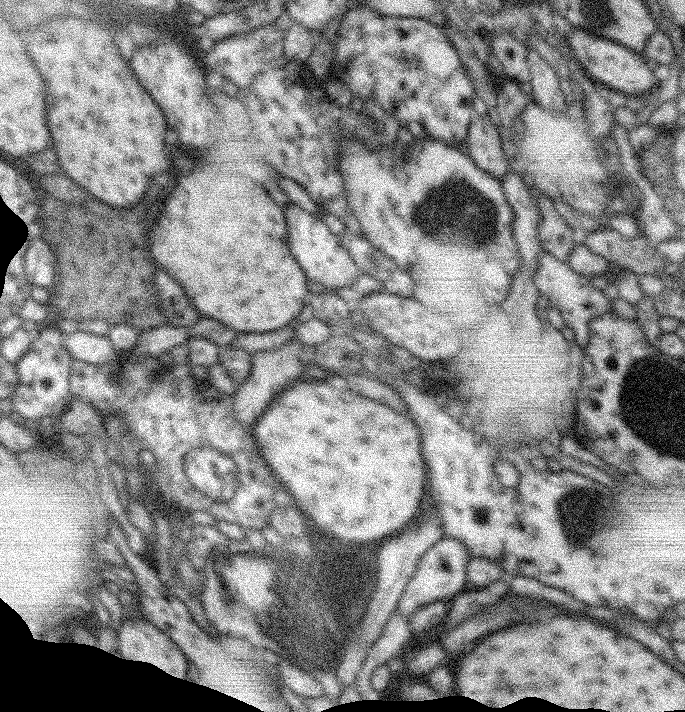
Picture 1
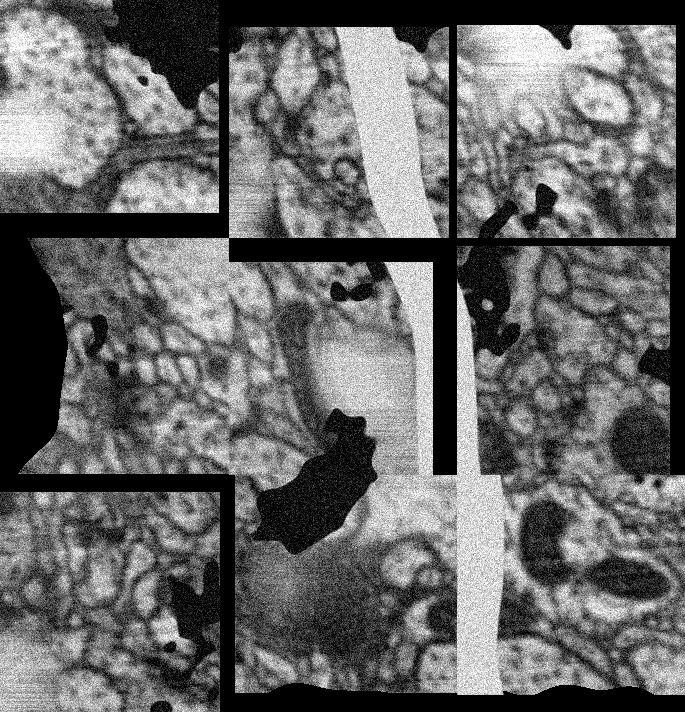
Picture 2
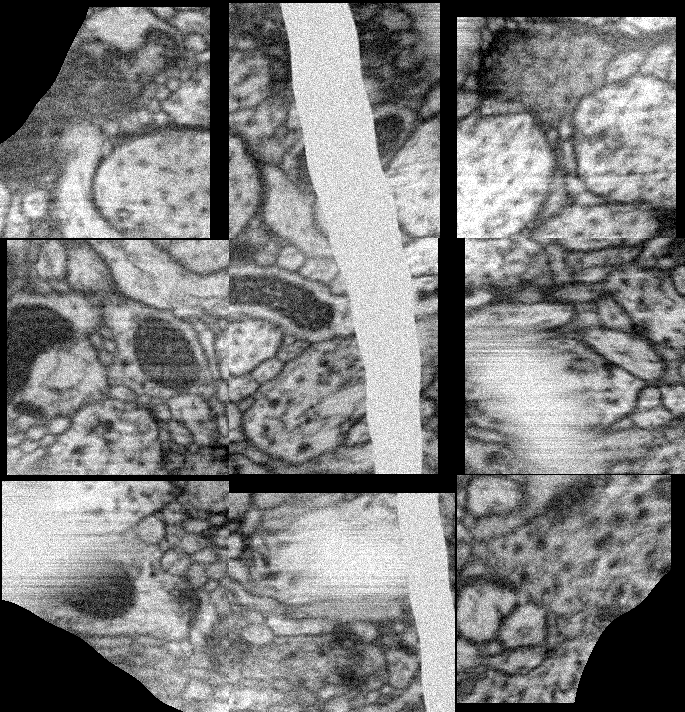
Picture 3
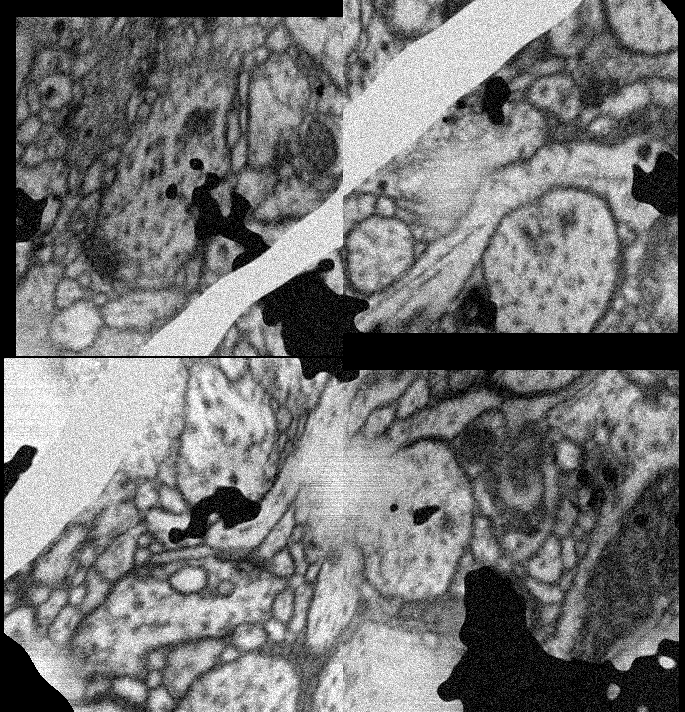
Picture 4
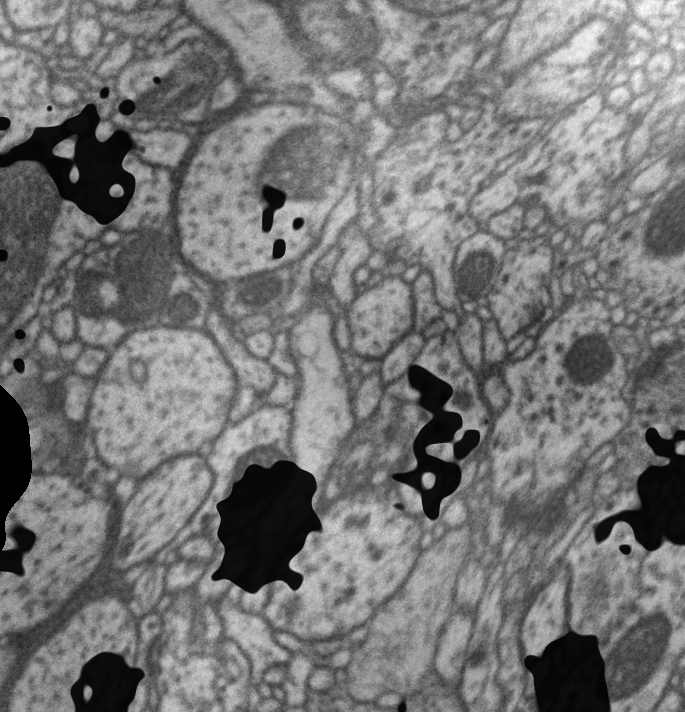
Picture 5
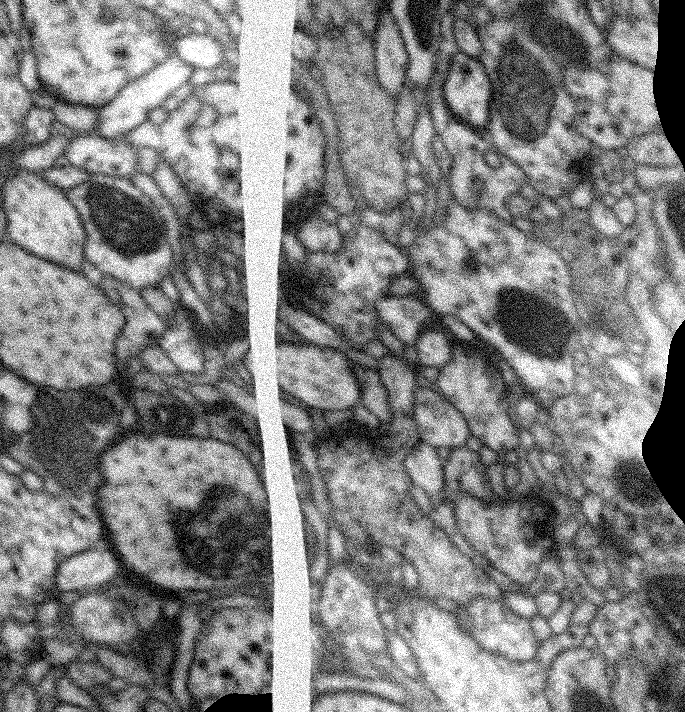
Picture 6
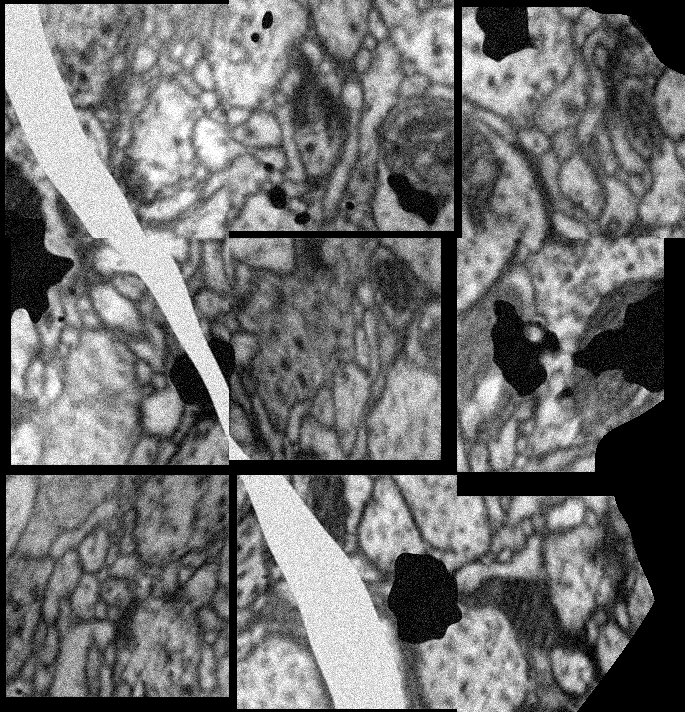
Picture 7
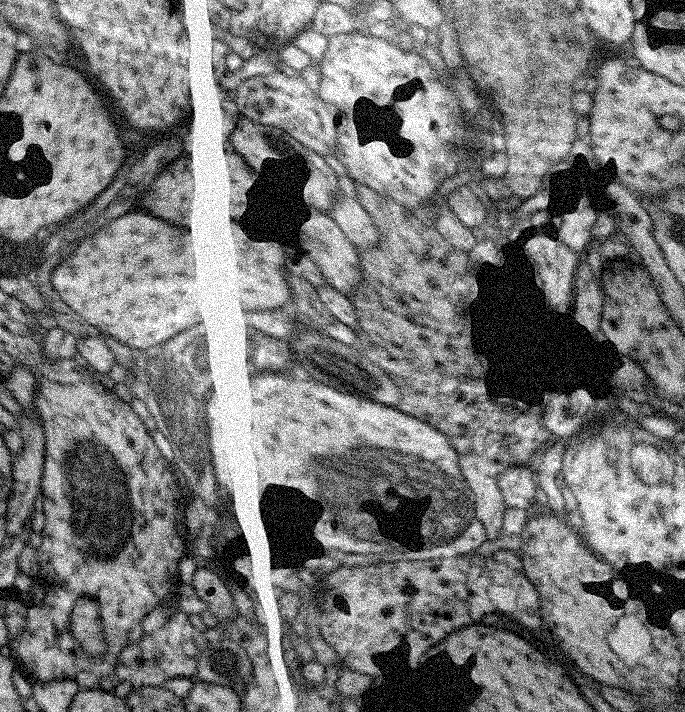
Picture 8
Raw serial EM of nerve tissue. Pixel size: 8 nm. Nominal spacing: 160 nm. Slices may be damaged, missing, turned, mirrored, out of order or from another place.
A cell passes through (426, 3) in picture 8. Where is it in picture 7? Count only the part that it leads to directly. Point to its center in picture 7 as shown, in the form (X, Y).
(93, 547)

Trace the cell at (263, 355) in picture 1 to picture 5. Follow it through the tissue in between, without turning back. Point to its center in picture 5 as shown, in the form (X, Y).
(255, 374)

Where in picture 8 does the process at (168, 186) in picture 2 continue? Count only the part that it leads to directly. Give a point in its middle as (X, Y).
(149, 290)

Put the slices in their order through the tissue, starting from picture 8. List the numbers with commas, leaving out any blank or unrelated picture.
8, 7, 6, 5, 4, 3, 2, 1

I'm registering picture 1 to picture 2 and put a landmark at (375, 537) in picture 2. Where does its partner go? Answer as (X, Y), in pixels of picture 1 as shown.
(420, 528)

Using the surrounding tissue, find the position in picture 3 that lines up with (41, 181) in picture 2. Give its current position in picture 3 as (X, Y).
(593, 89)

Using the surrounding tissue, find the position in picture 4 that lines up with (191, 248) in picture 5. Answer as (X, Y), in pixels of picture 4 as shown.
(528, 389)

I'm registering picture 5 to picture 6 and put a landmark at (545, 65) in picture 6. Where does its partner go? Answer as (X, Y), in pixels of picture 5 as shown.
(605, 641)

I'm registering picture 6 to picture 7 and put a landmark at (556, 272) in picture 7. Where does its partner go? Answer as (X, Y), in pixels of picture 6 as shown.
(53, 535)

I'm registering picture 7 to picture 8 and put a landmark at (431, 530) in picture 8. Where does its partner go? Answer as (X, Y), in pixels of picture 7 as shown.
(433, 120)

